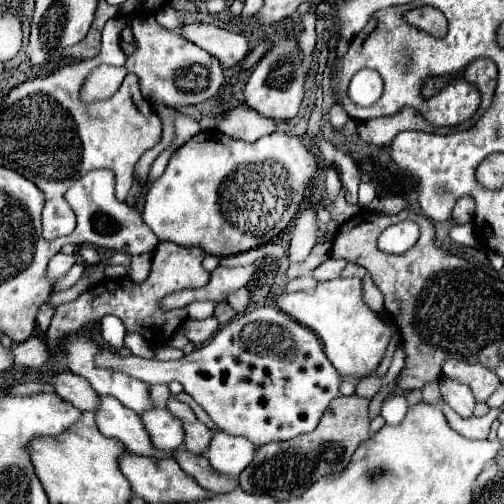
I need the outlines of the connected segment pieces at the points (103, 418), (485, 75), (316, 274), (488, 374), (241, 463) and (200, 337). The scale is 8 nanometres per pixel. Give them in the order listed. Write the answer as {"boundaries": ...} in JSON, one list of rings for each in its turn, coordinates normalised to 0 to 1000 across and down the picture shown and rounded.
{"boundaries":[[[[214,784],[202,788],[198,796],[198,812],[190,815],[190,839],[210,867],[226,867],[242,875],[258,899],[306,907],[306,911],[345,907],[345,895],[321,895],[302,883],[278,823],[254,815],[254,808],[238,804],[230,792]]],[[[944,117],[937,129],[929,129],[925,157],[937,157],[940,169],[956,185],[956,208],[952,208],[952,220],[944,224],[944,232],[940,232],[940,240],[944,240],[976,204],[980,177],[984,177],[984,157],[988,157],[984,129],[972,117]]],[[[651,514],[651,518],[643,518],[635,530],[627,530],[627,534],[619,538],[619,550],[623,550],[627,558],[667,554],[667,550],[675,550],[675,542],[679,542],[683,530],[687,530],[687,518],[683,518],[683,514]]],[[[889,712],[881,720],[881,744],[925,760],[937,772],[944,796],[964,796],[992,764],[992,752],[984,752],[980,736],[968,736],[952,720],[925,720],[909,712]]],[[[429,855],[417,891],[409,895],[409,907],[429,935],[472,946],[500,919],[504,899],[508,883],[488,867],[460,867],[440,855]]],[[[425,625],[409,629],[409,633],[369,633],[365,637],[365,669],[373,669],[385,685],[397,685],[433,657],[433,645],[437,641]]]]}

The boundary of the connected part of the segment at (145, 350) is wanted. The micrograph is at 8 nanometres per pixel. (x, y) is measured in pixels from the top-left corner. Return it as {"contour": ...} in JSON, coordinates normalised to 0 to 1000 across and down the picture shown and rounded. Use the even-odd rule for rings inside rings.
{"contour":[[[254,661],[254,665],[250,665],[250,688],[254,688],[266,704],[278,704],[278,708],[306,708],[302,688],[290,685],[290,677],[286,677],[282,665]]]}

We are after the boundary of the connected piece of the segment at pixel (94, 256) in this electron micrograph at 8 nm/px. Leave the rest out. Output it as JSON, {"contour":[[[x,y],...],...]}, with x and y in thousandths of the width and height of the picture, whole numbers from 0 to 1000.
{"contour":[[[159,486],[155,502],[159,502],[159,510],[167,514],[167,522],[171,522],[171,526],[190,526],[190,522],[198,518],[194,498],[190,498],[187,490],[179,490],[179,486]]]}

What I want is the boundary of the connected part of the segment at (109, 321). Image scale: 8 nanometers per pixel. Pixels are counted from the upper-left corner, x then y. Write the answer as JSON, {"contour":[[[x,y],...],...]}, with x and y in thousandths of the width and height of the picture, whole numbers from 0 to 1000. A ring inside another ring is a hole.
{"contour":[[[210,625],[198,641],[198,661],[202,661],[202,673],[206,681],[214,681],[218,688],[226,692],[246,692],[246,665],[250,665],[250,653],[242,645],[242,637],[234,629],[222,629],[222,625]]]}

